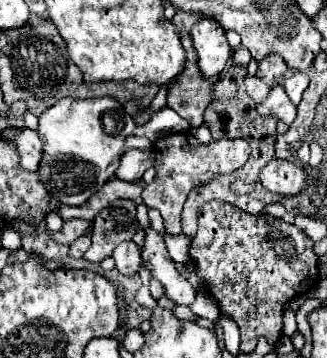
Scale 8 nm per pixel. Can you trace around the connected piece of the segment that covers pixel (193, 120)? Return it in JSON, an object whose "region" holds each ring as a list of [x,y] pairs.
{"region":[[[180,30],[180,38],[182,38],[182,46],[186,50],[188,62],[186,62],[186,70],[184,70],[182,78],[178,78],[178,82],[174,86],[170,86],[170,90],[168,90],[168,106],[172,110],[176,110],[182,118],[186,118],[192,128],[196,128],[202,124],[204,110],[208,108],[210,100],[214,98],[214,94],[212,94],[214,88],[212,88],[212,82],[208,82],[198,68],[198,56],[194,50],[190,32]]]}

